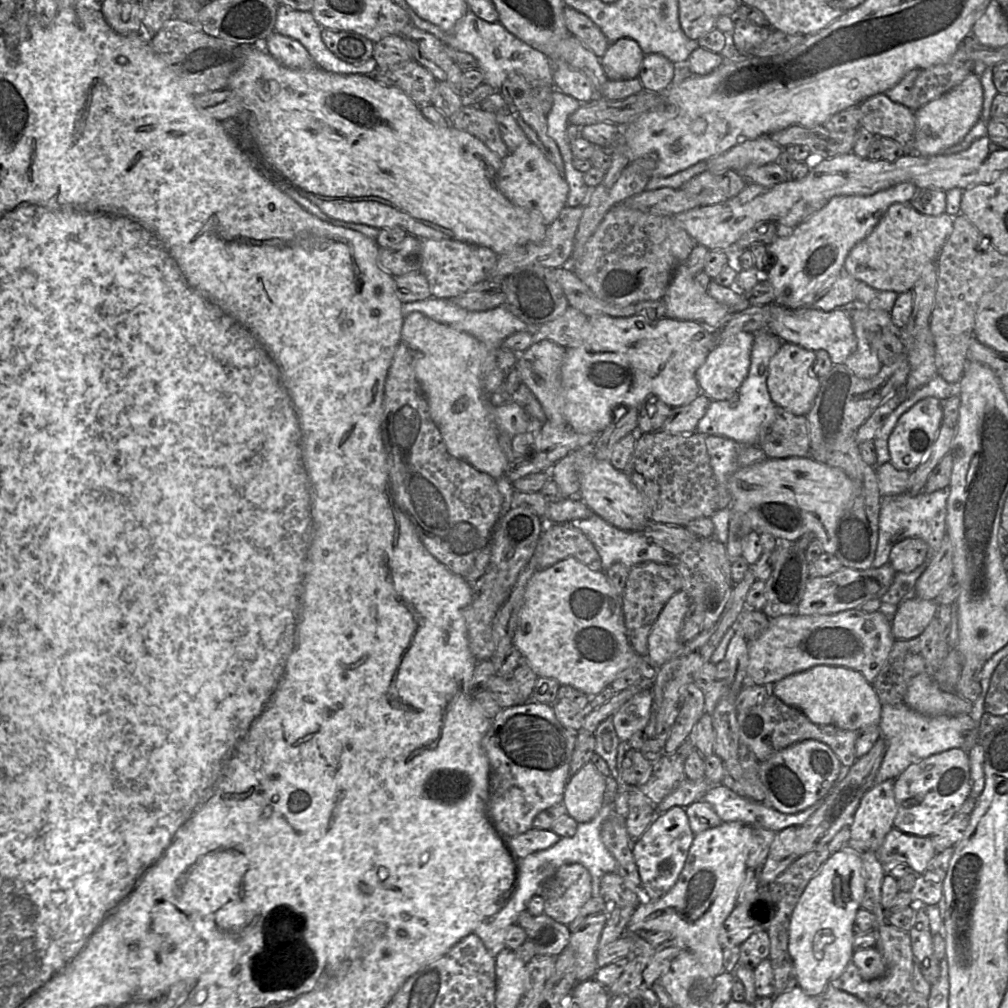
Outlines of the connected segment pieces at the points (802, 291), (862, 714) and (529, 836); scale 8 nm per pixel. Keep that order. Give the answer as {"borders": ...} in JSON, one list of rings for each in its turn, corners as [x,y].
{"borders":[[[[902,182],[872,195],[840,195],[831,198],[828,203],[804,220],[792,230],[784,232],[767,246],[767,252],[772,258],[768,281],[774,287],[774,303],[789,308],[798,309],[813,305],[816,296],[843,270],[845,259],[855,244],[868,236],[878,224],[888,208],[895,203],[910,202],[919,189],[911,182]]],[[[817,665],[777,681],[770,689],[771,694],[786,705],[799,709],[815,724],[853,731],[880,725],[882,704],[875,690],[860,672],[849,668]]],[[[531,828],[525,833],[513,837],[506,837],[505,846],[509,848],[518,859],[547,849],[555,845],[561,837],[551,830]]]]}

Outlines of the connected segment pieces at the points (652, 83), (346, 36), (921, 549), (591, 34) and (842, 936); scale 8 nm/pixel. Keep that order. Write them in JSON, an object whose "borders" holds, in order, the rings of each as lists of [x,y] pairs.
{"borders":[[[[658,53],[645,55],[638,75],[643,90],[665,92],[677,81],[677,65]]],[[[323,28],[321,38],[336,57],[347,63],[363,64],[373,57],[375,43],[360,34]]],[[[907,538],[893,546],[889,563],[896,573],[909,573],[922,565],[928,554],[927,544],[919,538]]],[[[566,6],[564,8],[564,19],[571,35],[580,39],[599,58],[605,54],[610,42],[589,17]]],[[[842,849],[832,853],[810,880],[793,911],[789,931],[789,953],[796,969],[798,985],[809,996],[824,995],[831,981],[840,977],[854,954],[854,921],[866,892],[862,860],[856,854]]]]}

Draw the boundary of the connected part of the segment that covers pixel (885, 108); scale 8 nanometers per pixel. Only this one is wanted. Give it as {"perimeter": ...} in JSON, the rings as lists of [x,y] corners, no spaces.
{"perimeter":[[[885,93],[873,95],[858,105],[860,127],[876,137],[887,137],[897,141],[905,155],[914,155],[915,112],[893,102]]]}

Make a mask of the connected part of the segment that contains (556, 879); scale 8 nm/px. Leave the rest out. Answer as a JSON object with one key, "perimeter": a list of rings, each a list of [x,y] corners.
{"perimeter":[[[579,863],[564,864],[544,883],[544,913],[557,922],[571,924],[592,897],[592,877]]]}

